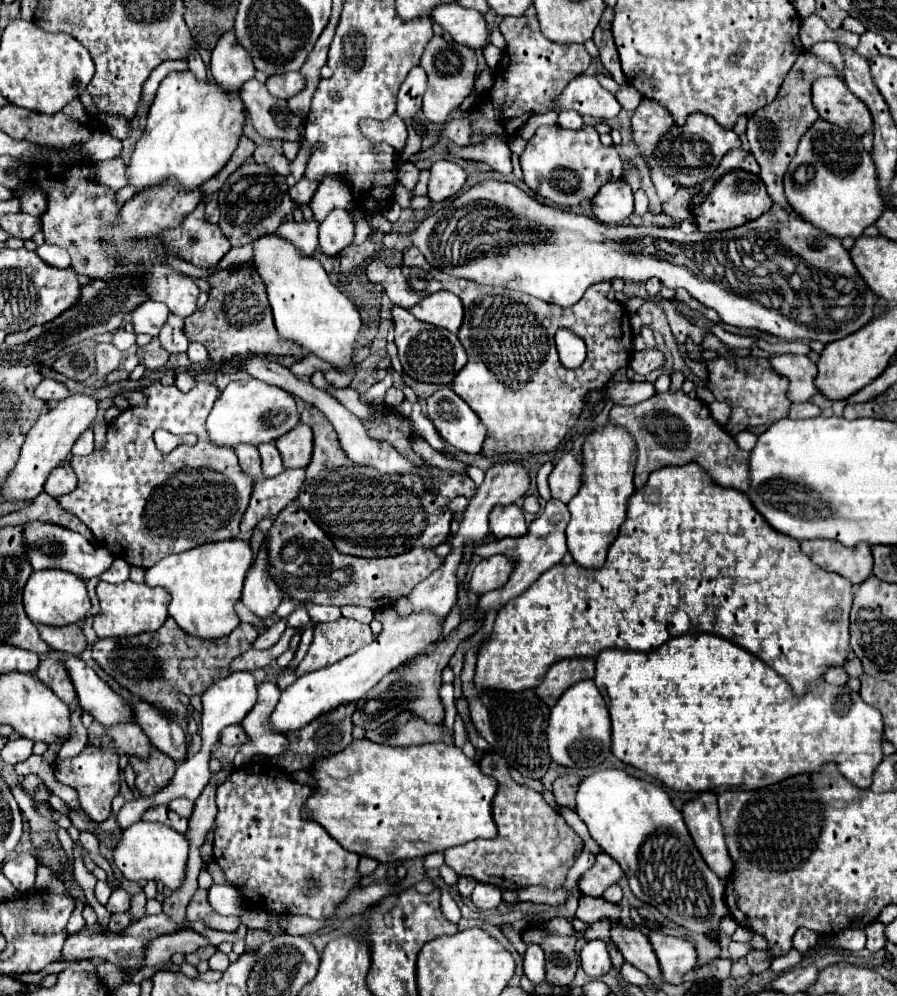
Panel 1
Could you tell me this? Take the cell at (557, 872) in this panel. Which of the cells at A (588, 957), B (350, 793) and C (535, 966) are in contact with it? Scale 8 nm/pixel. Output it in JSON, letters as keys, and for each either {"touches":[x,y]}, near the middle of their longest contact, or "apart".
{"A":"apart","B":{"touches":[480,839]},"C":"apart"}

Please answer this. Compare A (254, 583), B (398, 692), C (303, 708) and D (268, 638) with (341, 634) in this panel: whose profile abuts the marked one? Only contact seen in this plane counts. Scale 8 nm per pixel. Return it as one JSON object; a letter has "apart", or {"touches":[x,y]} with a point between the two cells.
{"A":"apart","B":"apart","C":{"touches":[338,661]},"D":"apart"}

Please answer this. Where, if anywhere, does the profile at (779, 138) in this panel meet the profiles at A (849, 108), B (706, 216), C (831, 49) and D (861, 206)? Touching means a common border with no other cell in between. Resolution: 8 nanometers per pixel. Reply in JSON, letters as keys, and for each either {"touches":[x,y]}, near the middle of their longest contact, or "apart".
{"A":{"touches":[811,92]},"B":{"touches":[766,188]},"C":{"touches":[823,61]},"D":{"touches":[790,162]}}

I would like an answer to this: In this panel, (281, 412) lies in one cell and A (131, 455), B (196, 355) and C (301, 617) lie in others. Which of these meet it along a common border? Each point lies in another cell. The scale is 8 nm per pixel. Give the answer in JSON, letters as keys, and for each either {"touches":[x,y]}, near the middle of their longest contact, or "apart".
{"A":{"touches":[205,427]},"B":"apart","C":"apart"}

